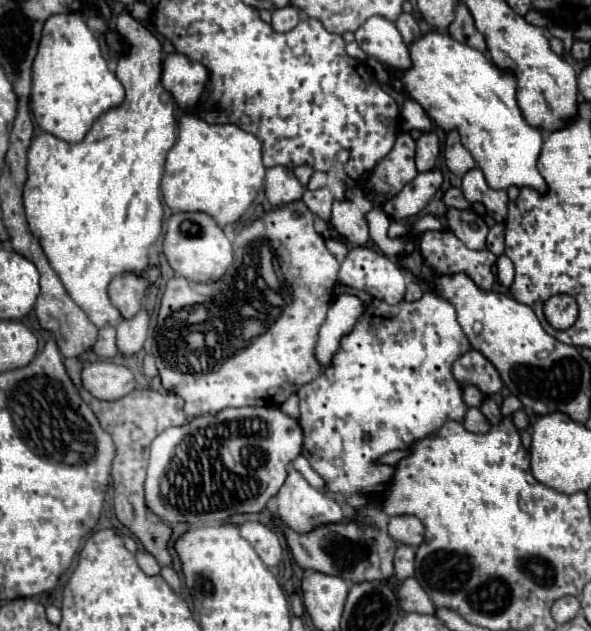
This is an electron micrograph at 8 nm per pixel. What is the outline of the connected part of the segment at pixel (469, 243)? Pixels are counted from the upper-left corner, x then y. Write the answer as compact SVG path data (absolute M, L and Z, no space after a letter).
M448 209L448 227L454 231L454 235L458 235L460 241L466 243L466 247L476 251L486 249L488 225L476 213Z

